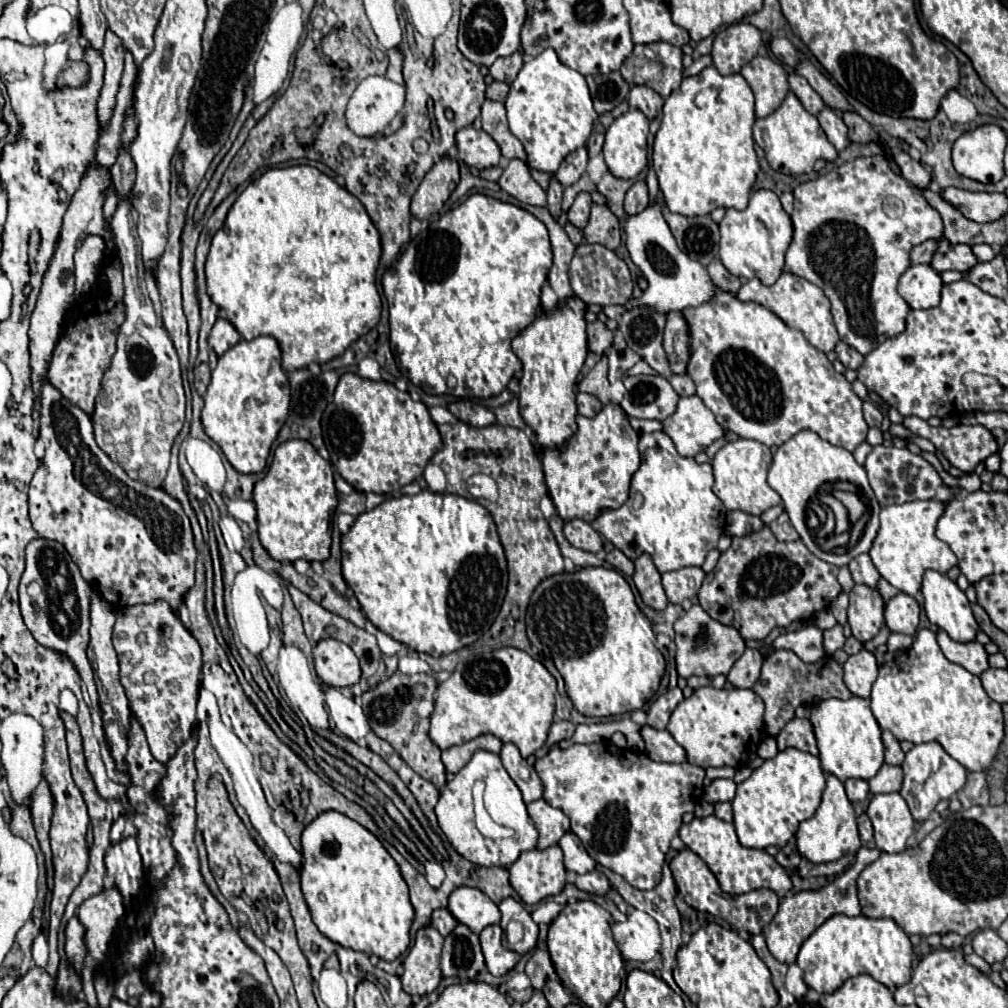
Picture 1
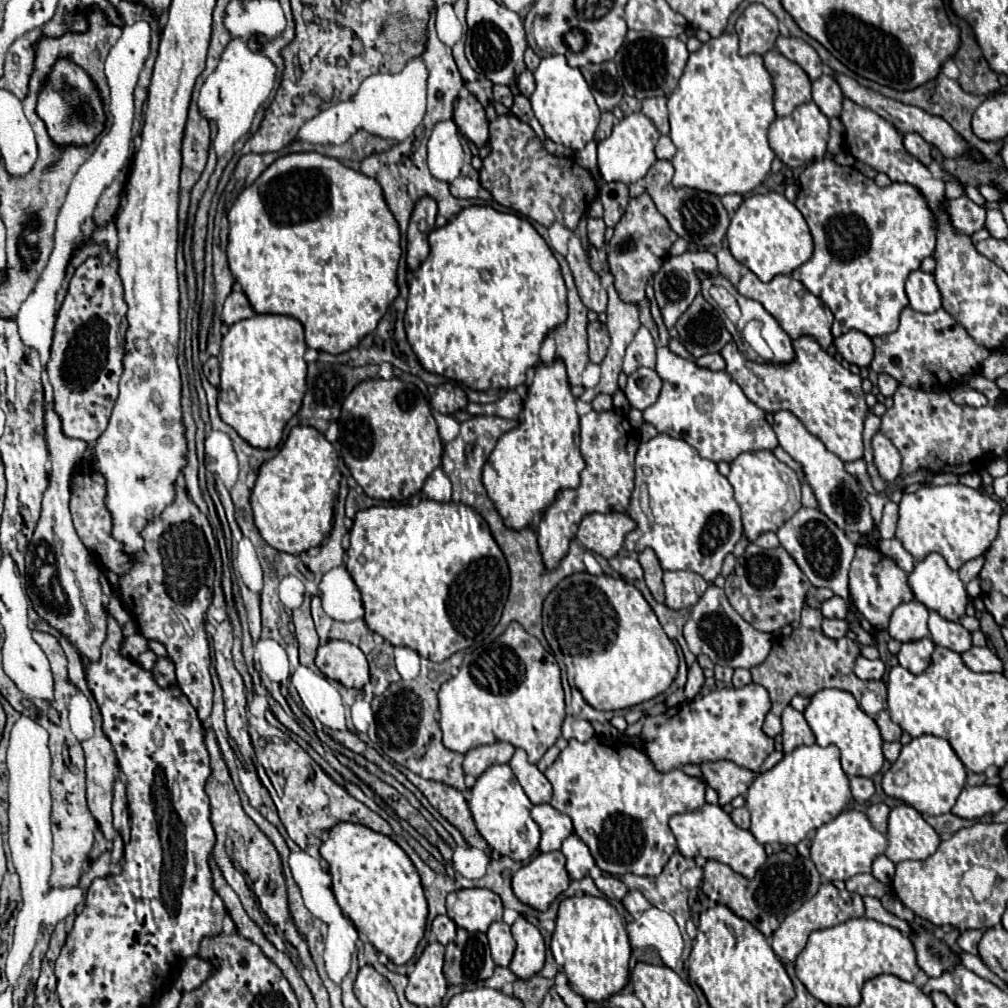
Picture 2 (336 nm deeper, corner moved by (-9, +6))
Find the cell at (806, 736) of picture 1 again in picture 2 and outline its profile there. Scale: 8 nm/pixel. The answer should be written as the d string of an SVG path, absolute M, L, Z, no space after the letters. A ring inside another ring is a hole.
M788 706L782 712L782 740L784 740L784 752L786 754L792 752L796 746L816 742L816 736L812 732L812 728L808 726L804 714L794 710L792 706Z

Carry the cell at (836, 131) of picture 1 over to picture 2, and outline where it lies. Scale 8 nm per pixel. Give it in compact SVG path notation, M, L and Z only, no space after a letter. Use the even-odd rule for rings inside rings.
M824 74L816 82L812 82L812 102L828 116L828 118L840 118L842 112L842 90L834 82L830 74Z

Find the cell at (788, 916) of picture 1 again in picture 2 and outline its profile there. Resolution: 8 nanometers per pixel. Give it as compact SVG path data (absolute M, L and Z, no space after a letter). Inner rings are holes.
M822 882L818 892L810 900L806 900L798 910L794 910L792 914L788 914L782 920L780 928L772 936L772 950L776 952L778 958L794 962L796 956L804 950L810 932L820 930L820 928L830 928L830 926L836 926L836 924L846 922L850 918L862 918L862 916L864 916L862 896L848 892L848 890L838 890L832 882Z

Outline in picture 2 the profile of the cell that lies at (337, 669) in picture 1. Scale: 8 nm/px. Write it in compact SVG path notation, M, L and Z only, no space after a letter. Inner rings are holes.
M330 640L328 644L320 646L316 654L316 666L324 676L348 688L360 690L370 680L364 652L344 640Z

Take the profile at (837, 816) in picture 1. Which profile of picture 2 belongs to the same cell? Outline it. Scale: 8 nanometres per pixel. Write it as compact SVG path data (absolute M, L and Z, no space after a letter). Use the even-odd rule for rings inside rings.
M844 810L832 822L820 826L810 846L810 858L816 864L820 876L826 880L848 880L856 874L870 872L870 866L876 856L884 854L888 840L880 834L868 820L864 812L858 810Z

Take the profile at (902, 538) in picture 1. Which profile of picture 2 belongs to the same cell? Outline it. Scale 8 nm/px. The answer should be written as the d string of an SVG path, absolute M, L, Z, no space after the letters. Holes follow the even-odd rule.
M964 484L924 486L918 492L904 494L898 504L896 538L912 558L924 560L928 554L938 552L944 556L950 568L958 570L972 558L982 556L998 534L998 520L1002 508L990 496Z

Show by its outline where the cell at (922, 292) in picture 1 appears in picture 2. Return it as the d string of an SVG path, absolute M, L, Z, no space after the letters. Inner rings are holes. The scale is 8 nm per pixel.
M916 270L906 280L906 294L910 306L918 312L936 312L942 306L940 290L936 288L934 274Z

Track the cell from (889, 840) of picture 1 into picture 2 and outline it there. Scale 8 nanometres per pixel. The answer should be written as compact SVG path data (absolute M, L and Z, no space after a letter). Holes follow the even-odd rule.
M898 804L890 810L886 838L888 848L884 854L894 864L904 860L926 860L940 844L940 836L934 828L908 804Z

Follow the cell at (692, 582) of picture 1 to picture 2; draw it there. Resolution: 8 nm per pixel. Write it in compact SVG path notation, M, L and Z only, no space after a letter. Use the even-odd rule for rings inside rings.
M676 570L664 572L664 586L666 586L666 606L672 610L680 610L694 606L708 588L708 582L692 570Z

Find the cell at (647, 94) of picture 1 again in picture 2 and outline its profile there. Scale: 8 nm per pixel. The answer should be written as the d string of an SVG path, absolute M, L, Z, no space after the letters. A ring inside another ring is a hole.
M646 98L642 102L642 112L654 122L654 126L658 128L660 134L668 134L670 126L668 126L668 110L666 110L666 98Z

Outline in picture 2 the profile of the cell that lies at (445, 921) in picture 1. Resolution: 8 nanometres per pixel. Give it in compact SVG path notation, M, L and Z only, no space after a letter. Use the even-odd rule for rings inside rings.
M446 914L444 916L436 916L436 920L432 922L432 932L436 934L438 942L446 946L456 936L456 924Z

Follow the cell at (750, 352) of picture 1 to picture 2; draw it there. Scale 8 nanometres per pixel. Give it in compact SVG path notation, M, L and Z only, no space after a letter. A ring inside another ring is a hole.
M800 336L792 340L792 346L796 354L788 364L752 362L740 354L734 342L728 342L720 354L732 380L742 388L748 400L760 406L766 414L788 410L840 460L852 462L862 458L862 428L868 406L864 402L860 376L852 374L830 354L826 354L826 350L822 350L812 336Z

